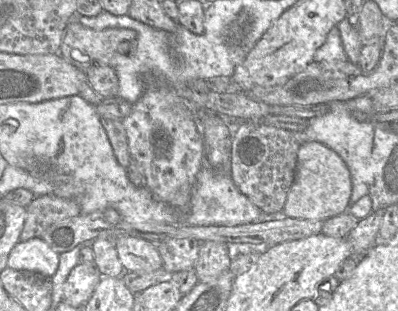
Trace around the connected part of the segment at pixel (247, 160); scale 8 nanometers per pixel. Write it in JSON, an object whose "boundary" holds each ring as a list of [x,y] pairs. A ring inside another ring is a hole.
{"boundary":[[[239,121],[232,132],[230,177],[237,189],[266,213],[283,210],[294,182],[300,147],[294,133],[259,121]]]}

